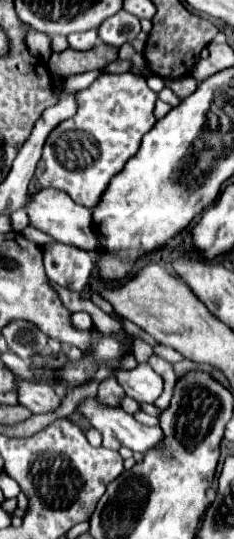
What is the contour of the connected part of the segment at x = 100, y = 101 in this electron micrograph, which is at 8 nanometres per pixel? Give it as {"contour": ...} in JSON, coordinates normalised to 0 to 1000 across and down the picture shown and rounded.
{"contour":[[[577,135],[432,139],[389,161],[338,169],[338,210],[269,224],[184,276],[150,328],[175,347],[235,347],[278,354],[321,377],[397,388],[466,336],[526,314],[526,306],[594,280],[603,258],[654,239],[671,173],[654,173],[620,147]]]}

